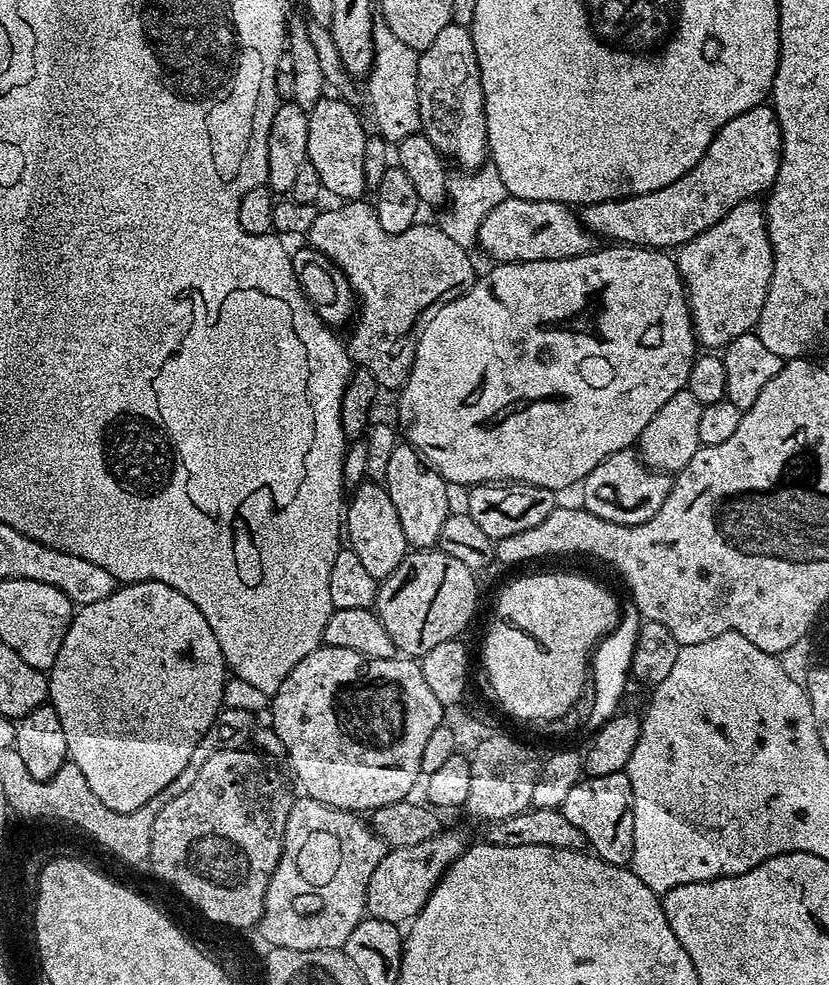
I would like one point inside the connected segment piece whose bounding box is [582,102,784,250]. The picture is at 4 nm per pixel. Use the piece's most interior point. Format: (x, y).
(743, 159)

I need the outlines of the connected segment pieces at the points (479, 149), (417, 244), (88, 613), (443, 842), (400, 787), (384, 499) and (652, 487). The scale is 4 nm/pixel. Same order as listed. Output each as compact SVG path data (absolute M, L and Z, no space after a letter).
M450 23L432 41L426 51L419 53L418 64L419 116L421 131L430 138L441 155L458 162L466 170L479 169L487 159L488 131L485 130L485 106L481 72L469 29Z
M364 198L349 200L337 203L337 208L317 211L314 226L310 226L306 240L311 247L336 261L336 265L347 274L352 291L358 297L358 315L351 325L352 333L346 336L346 347L353 365L368 371L381 389L399 390L408 381L414 362L418 321L433 306L466 294L478 279L478 271L468 257L469 249L458 246L435 223L417 222L402 230L402 234L390 234L382 230L375 207L366 201Z
M128 582L102 602L75 609L66 638L62 638L62 650L47 673L48 700L62 722L69 761L82 770L86 786L94 790L102 806L119 812L138 810L182 774L194 746L202 742L202 734L210 730L225 703L224 672L226 676L222 650L210 622L186 594L178 594L166 582Z
M441 830L434 838L426 838L426 842L417 842L415 846L388 848L374 874L370 874L366 890L367 915L397 926L403 925L403 920L415 920L448 867L464 853L465 847L466 841L458 833Z
M329 644L306 654L306 658L286 674L286 682L278 686L271 700L270 727L282 742L297 782L304 787L301 788L303 795L331 808L357 814L370 814L376 808L413 795L412 787L420 776L420 768L422 776L426 764L426 742L430 742L430 734L446 720L445 705L434 698L415 659L372 660L354 650L342 650Z
M365 482L351 493L346 504L346 540L358 554L362 567L374 574L377 582L386 579L404 561L410 549L406 542L406 533L402 531L402 522L398 522L398 510L390 502L390 494L383 483Z
M623 448L621 452L610 454L598 462L598 466L594 466L594 470L590 470L590 474L582 481L582 506L606 522L641 524L662 510L662 502L666 502L666 494L670 494L672 481L669 473L648 467L632 448Z

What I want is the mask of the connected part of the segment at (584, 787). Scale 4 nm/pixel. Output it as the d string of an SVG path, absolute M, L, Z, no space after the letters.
M627 771L601 776L585 775L574 790L566 794L562 811L566 822L582 830L585 845L601 860L621 866L631 865L634 854L634 810Z

